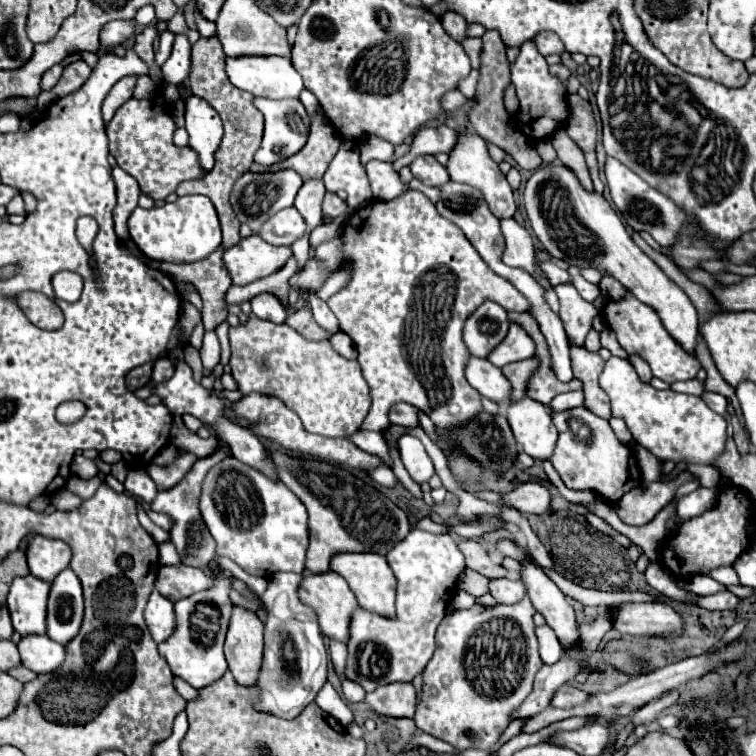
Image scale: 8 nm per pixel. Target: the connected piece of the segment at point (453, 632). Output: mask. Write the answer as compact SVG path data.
M528 594L510 606L480 606L474 604L468 610L458 610L444 616L436 630L436 652L422 674L422 698L414 714L414 722L426 734L440 738L454 748L480 748L490 750L498 742L500 732L512 722L510 712L530 694L536 672L542 668L538 656L538 640L534 636L534 614Z

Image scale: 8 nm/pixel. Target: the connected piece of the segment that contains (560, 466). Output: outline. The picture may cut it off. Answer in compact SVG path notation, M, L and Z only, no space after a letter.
M584 406L568 412L550 412L552 422L558 428L556 450L550 458L562 482L570 490L588 490L610 504L617 503L626 492L634 488L634 481L641 485L640 470L632 450L622 444L612 432L610 424L596 414L590 414Z

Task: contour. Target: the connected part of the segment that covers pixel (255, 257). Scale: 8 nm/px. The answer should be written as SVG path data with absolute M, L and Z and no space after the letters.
M252 234L226 250L224 264L230 272L232 284L246 286L258 278L278 272L290 260L290 256L292 250L288 246L270 246Z

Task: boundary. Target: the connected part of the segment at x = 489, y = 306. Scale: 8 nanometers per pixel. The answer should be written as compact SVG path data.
M490 300L482 302L466 320L462 338L470 354L478 358L486 358L502 338L508 334L508 316L506 310Z

